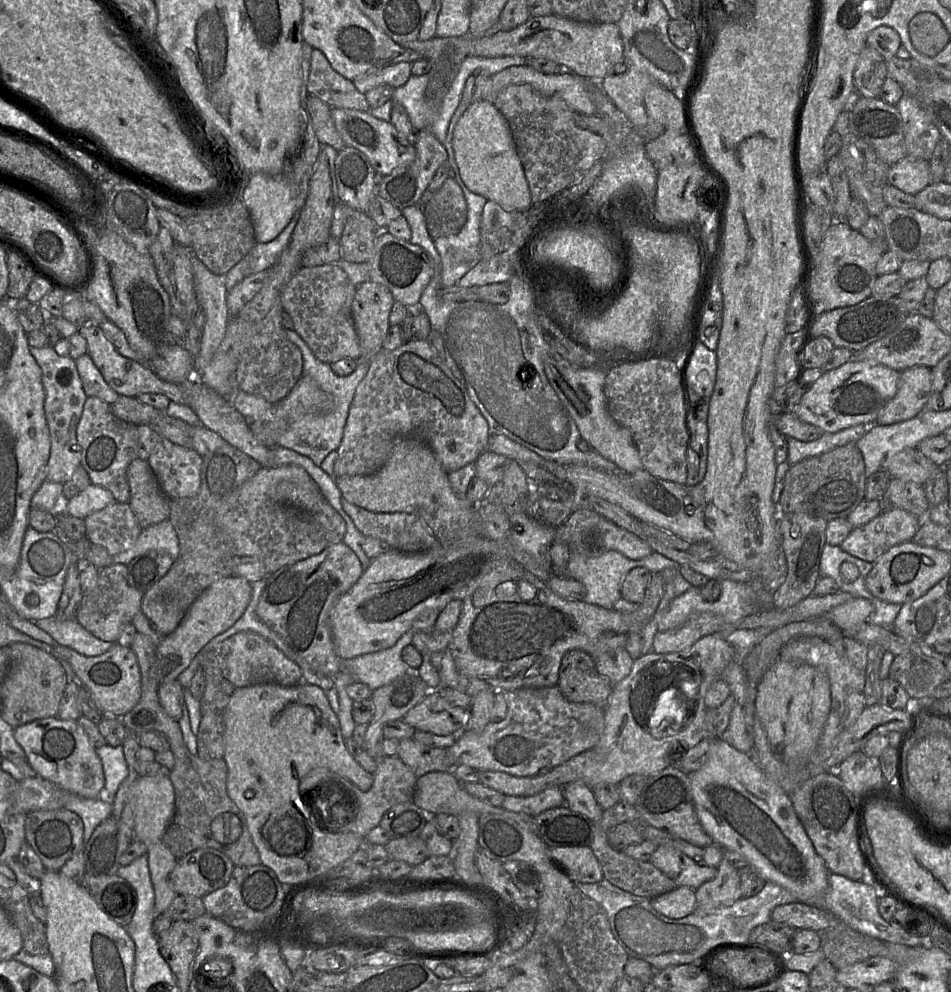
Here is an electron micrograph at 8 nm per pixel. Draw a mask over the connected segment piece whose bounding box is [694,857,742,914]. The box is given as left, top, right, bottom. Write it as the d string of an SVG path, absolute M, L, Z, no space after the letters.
M727 858L717 867L717 874L695 890L696 909L700 913L713 914L719 908L731 906L742 897L739 869Z

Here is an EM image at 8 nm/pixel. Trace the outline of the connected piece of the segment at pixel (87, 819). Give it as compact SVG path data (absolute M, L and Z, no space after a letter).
M67 793L68 799L64 801L64 808L77 814L83 821L84 846L90 839L95 828L105 819L112 816L112 801L102 800L103 796L97 799L87 799L72 793Z

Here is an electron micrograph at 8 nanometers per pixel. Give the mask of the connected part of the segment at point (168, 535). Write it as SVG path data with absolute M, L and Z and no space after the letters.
M169 519L144 528L130 549L112 556L112 564L128 565L133 558L149 550L162 550L173 560L177 559L179 541Z

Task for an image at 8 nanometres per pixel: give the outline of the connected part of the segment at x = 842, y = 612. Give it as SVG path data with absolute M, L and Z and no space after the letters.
M852 598L829 610L824 616L836 625L844 636L855 638L859 628L868 621L874 607L864 598Z

